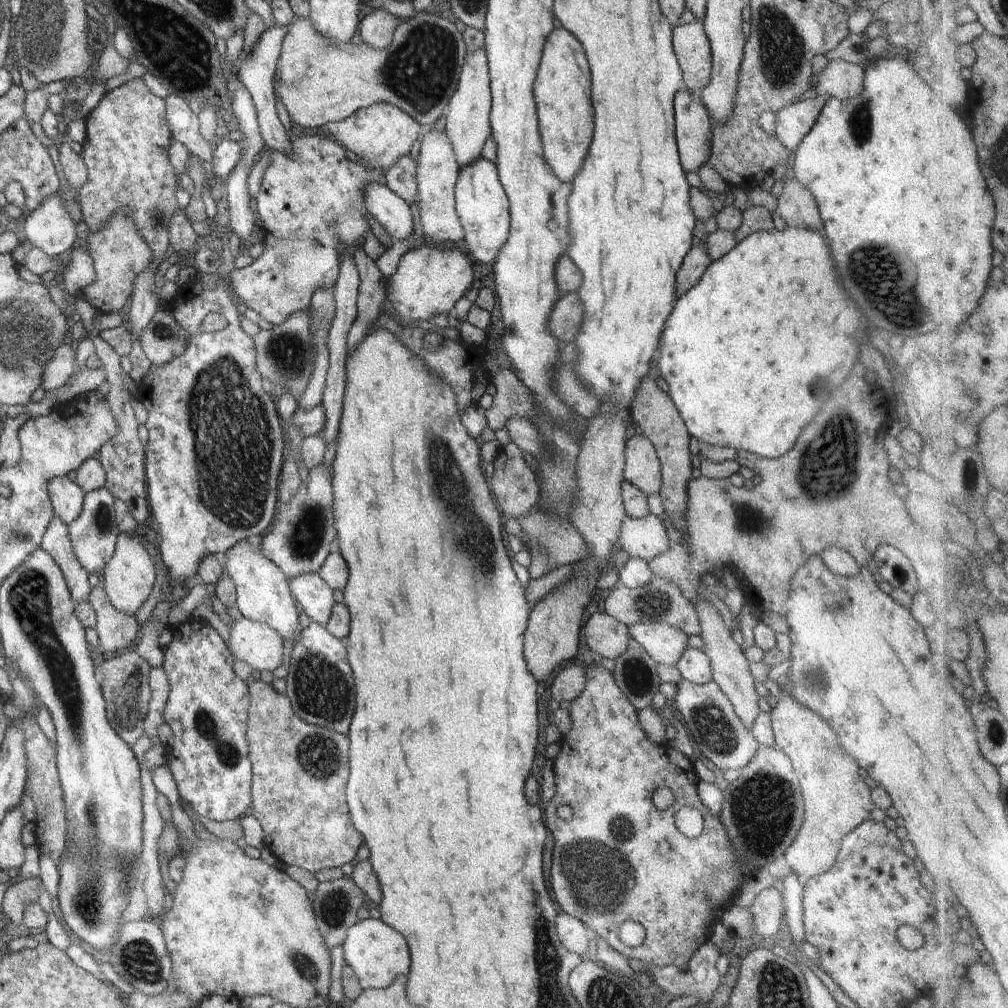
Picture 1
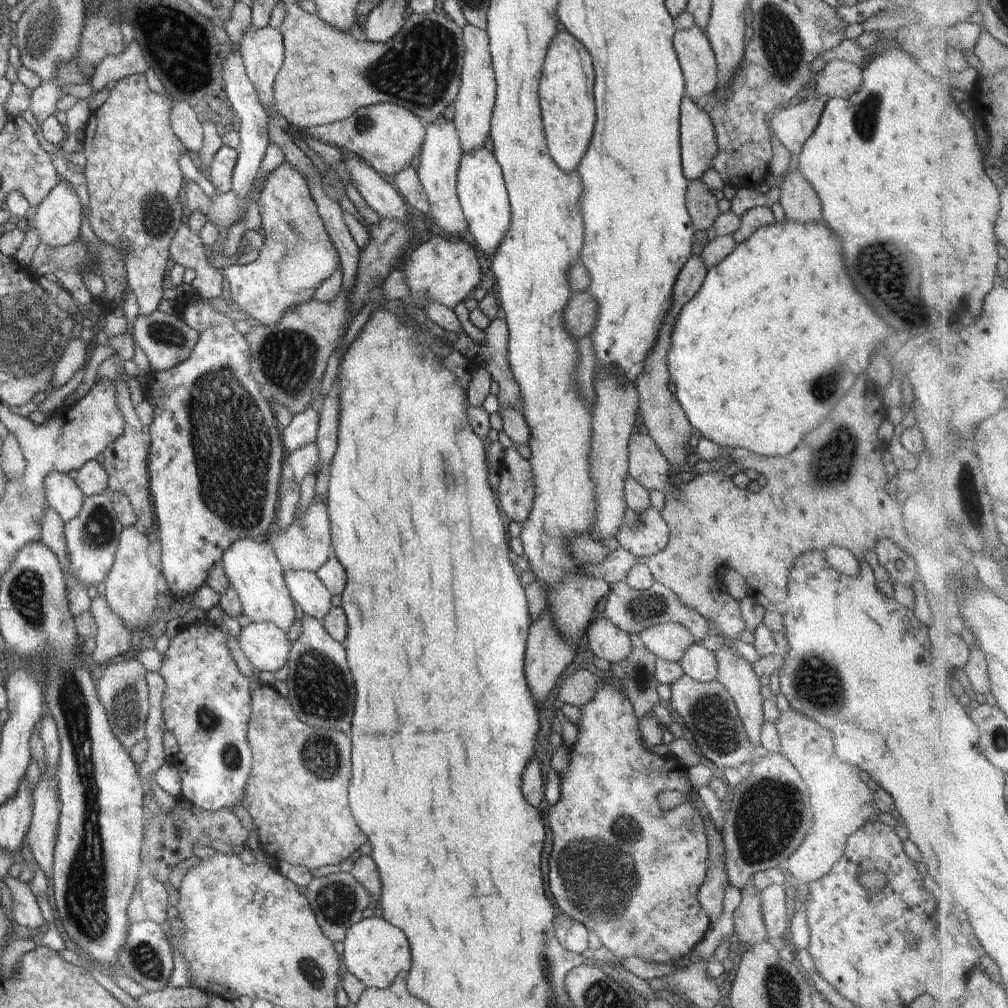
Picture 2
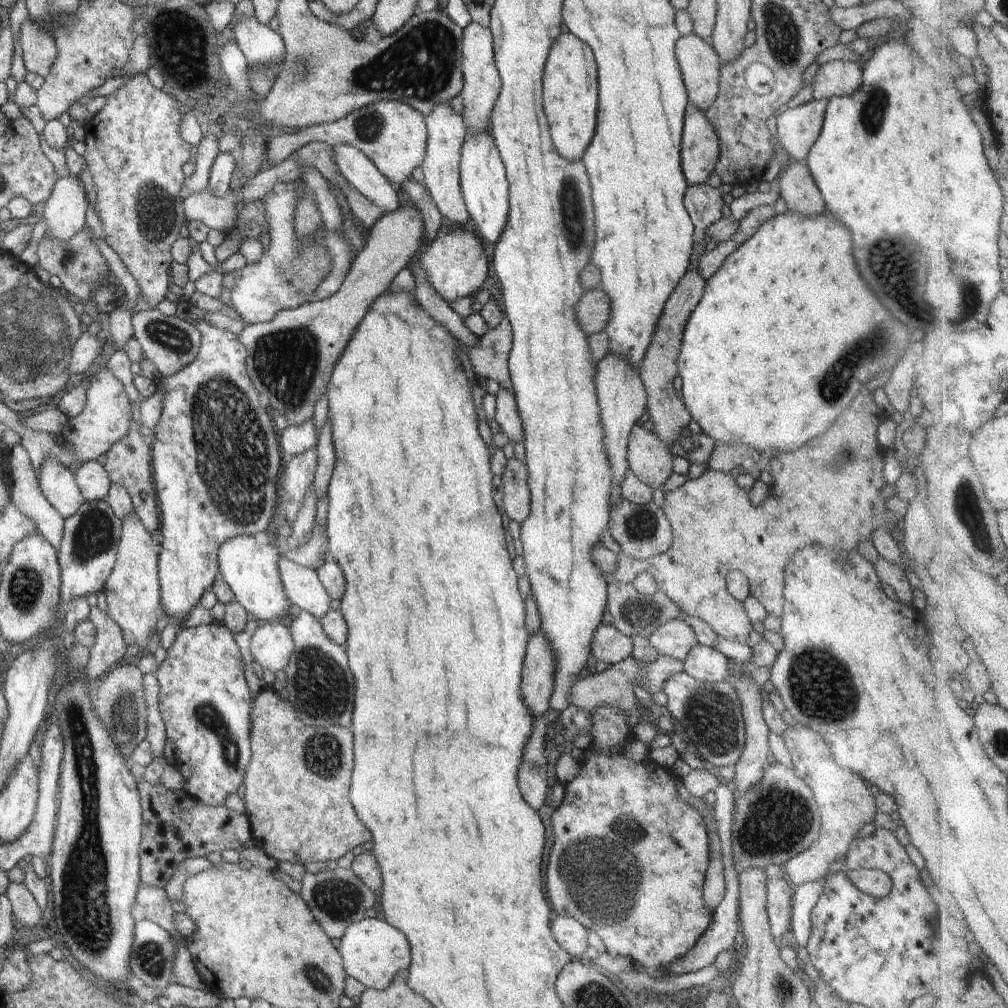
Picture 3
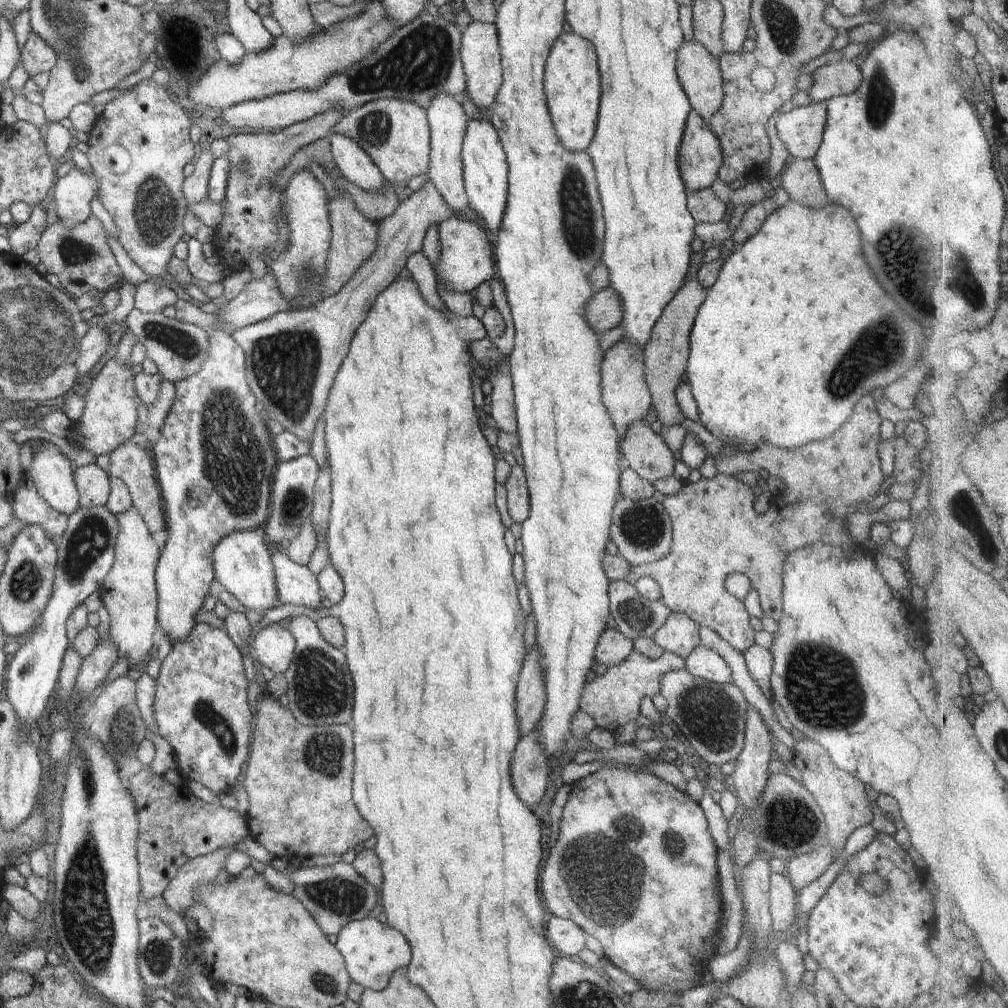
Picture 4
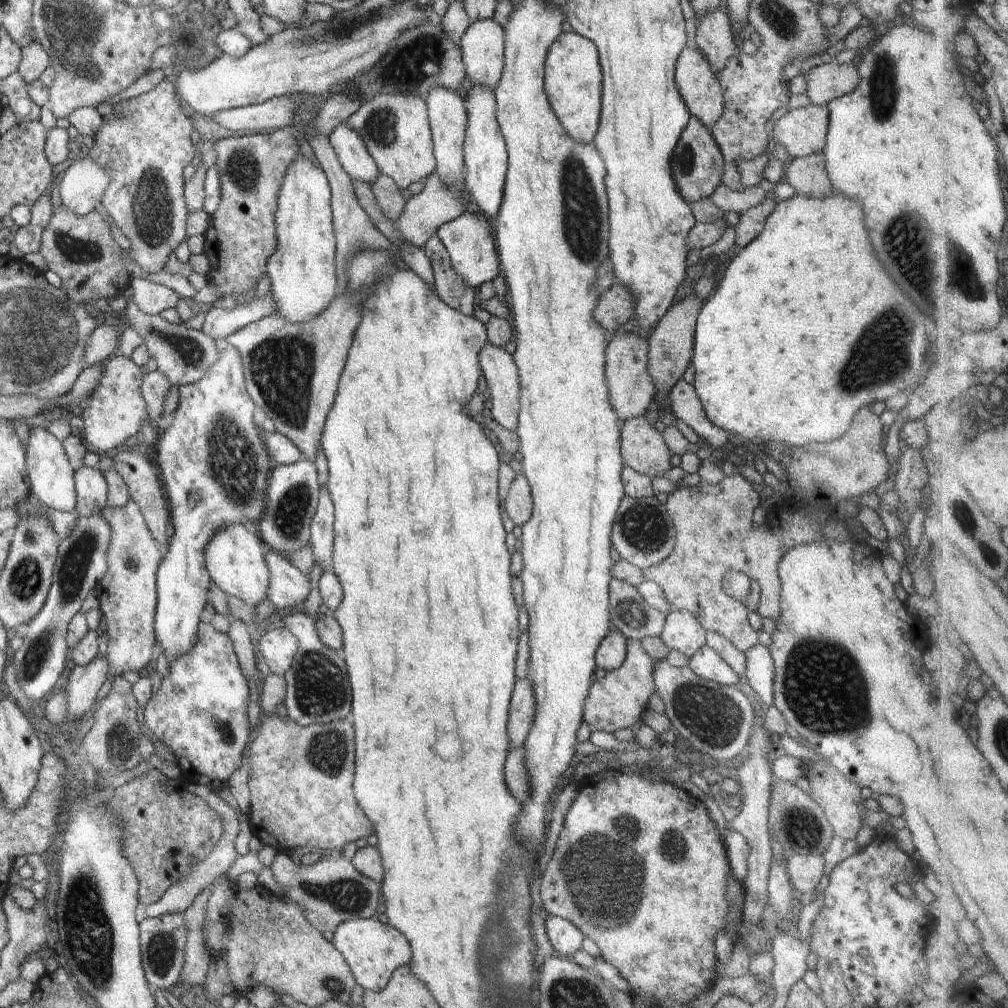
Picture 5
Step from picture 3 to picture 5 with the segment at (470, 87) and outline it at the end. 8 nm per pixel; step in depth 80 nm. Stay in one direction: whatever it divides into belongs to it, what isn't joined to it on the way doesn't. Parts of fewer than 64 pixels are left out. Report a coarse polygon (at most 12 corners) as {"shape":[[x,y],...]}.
{"shape":[[474,21],[460,46],[472,84],[493,92],[504,68],[504,28]]}

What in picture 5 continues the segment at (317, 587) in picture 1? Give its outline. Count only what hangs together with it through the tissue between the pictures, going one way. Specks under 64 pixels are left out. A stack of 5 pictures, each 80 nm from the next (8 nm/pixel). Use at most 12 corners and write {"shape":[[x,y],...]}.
{"shape":[[267,549],[267,598],[278,611],[302,607],[312,587],[278,551]]}

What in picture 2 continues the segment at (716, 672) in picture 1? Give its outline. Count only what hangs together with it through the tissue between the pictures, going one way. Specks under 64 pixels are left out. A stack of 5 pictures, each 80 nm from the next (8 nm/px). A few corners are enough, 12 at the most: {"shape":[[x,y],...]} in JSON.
{"shape":[[732,647],[715,650],[717,678],[758,747],[761,684]]}

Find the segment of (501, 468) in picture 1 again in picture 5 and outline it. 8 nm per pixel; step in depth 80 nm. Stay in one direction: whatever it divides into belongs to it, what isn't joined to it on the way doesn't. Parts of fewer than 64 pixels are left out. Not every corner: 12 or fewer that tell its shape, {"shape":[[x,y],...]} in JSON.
{"shape":[[524,474],[516,475],[504,505],[522,528],[533,513]]}

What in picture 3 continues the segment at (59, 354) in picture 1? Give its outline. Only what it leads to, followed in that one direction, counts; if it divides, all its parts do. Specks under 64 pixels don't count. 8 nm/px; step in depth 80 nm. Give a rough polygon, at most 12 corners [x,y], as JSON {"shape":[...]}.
{"shape":[[84,329],[75,341],[67,371],[90,374],[102,342]]}

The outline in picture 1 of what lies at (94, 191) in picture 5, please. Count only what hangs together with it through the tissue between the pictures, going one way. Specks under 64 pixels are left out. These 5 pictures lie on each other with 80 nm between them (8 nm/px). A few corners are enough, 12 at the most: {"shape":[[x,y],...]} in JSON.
{"shape":[[62,191],[25,214],[26,239],[50,256],[78,242]]}

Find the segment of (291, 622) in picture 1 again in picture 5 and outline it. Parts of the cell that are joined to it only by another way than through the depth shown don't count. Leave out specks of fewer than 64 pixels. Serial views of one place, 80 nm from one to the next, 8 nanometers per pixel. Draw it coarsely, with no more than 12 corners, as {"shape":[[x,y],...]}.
{"shape":[[242,523],[206,543],[212,582],[254,608],[267,598],[266,546]]}

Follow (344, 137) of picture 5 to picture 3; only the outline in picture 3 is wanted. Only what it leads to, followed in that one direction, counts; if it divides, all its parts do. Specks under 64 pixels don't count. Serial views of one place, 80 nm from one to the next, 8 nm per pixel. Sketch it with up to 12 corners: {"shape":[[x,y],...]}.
{"shape":[[349,144],[333,146],[336,166],[385,214],[399,206],[397,187]]}

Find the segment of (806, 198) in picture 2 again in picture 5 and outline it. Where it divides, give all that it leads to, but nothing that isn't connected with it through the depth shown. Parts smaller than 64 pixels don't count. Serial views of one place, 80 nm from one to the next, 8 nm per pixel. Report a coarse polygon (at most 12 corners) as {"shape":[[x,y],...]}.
{"shape":[[823,152],[790,158],[786,182],[798,194],[837,192]]}

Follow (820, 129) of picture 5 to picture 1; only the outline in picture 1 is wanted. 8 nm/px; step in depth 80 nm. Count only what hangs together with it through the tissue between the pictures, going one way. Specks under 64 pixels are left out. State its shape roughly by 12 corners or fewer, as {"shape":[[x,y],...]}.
{"shape":[[817,96],[775,113],[775,136],[800,146],[829,98]]}

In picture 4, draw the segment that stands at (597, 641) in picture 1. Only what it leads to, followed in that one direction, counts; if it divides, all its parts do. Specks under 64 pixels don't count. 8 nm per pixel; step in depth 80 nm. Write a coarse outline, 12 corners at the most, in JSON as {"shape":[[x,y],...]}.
{"shape":[[604,629],[595,664],[622,664],[634,650],[633,640]]}

